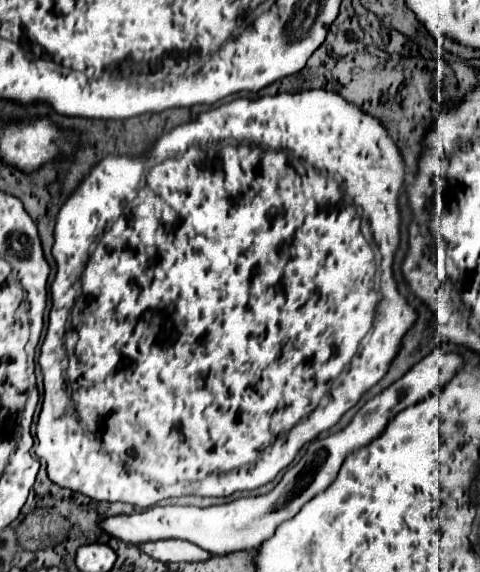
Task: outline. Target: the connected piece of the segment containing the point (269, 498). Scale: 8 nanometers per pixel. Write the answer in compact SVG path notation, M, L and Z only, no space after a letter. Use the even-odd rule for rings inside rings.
M436 348L430 356L418 362L408 374L404 374L398 382L394 382L382 394L374 396L368 404L364 404L344 430L328 438L314 440L308 446L306 454L300 458L300 462L288 468L288 472L278 482L278 486L266 496L238 498L230 504L220 504L220 506L210 506L210 508L152 506L152 508L146 508L146 510L140 510L128 516L120 514L120 516L104 518L100 522L100 528L106 534L118 540L124 540L124 542L132 542L132 544L148 542L148 540L162 540L162 538L180 538L212 554L228 554L228 552L236 552L244 548L256 548L258 544L268 540L282 522L294 518L306 502L310 502L316 494L324 492L334 482L346 456L350 456L352 452L364 448L366 444L382 436L388 422L398 412L410 408L410 404L418 404L426 400L438 386L445 386L456 374L460 362L462 358L458 354L446 352L444 348Z

